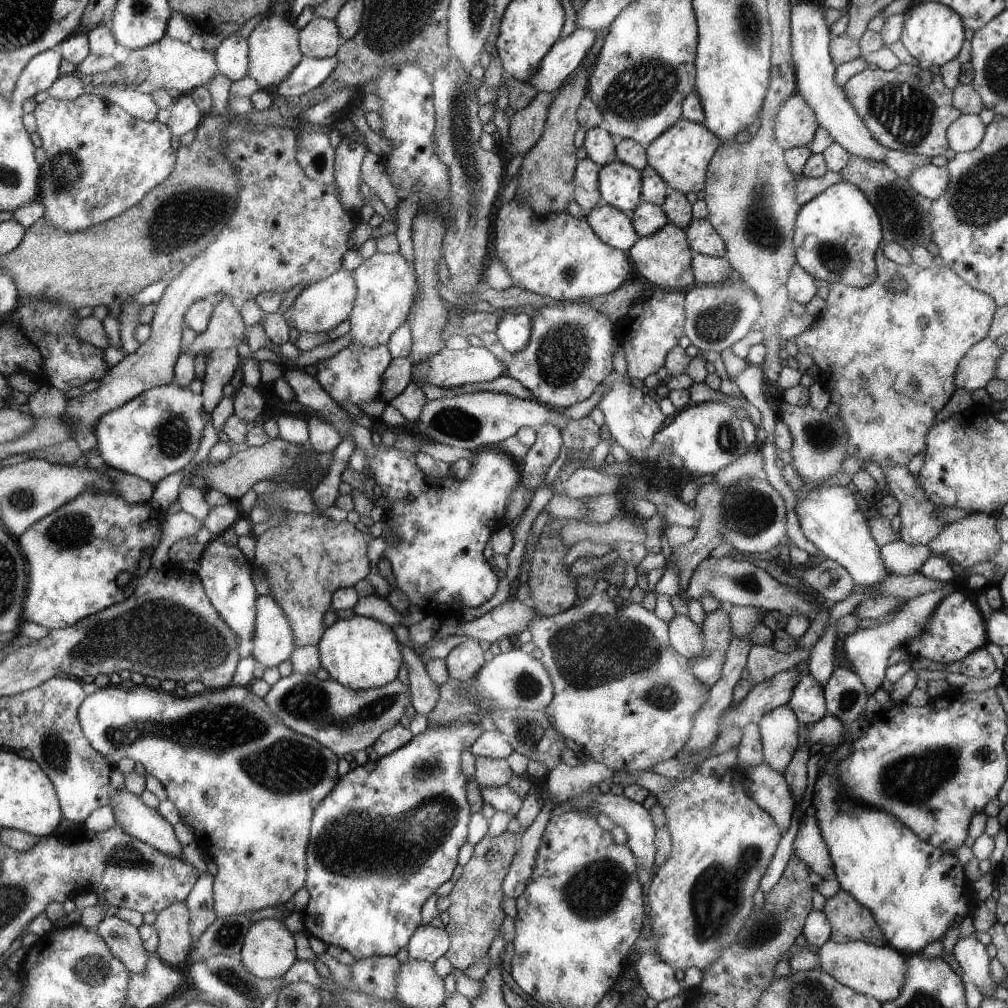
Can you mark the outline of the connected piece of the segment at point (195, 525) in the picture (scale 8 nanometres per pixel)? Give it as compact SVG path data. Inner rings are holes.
M183 510L178 512L178 514L172 514L172 516L166 515L165 521L163 522L163 538L158 548L156 548L158 557L151 560L151 567L160 568L160 566L169 560L167 552L170 550L170 546L176 544L178 540L196 536L195 534L203 527L203 520L198 520Z

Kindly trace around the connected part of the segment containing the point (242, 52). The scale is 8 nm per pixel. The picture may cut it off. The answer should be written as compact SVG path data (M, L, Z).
M230 35L215 48L214 53L218 61L218 74L232 82L249 73L250 47L246 39Z

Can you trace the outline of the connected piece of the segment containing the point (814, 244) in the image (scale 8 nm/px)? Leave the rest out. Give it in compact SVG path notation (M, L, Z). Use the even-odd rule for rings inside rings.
M842 181L830 186L803 204L796 221L794 244L796 248L796 263L816 280L829 284L844 283L846 286L870 286L876 280L876 260L883 241L882 223L876 209L868 202L866 194L852 183Z

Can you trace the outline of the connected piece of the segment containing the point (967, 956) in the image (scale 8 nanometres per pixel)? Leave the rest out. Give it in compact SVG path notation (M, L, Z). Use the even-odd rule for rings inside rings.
M975 932L958 938L952 955L964 972L964 976L961 977L963 982L972 982L980 990L983 998L994 998L994 990L997 986L990 974L991 959L988 957L986 945L976 938Z

